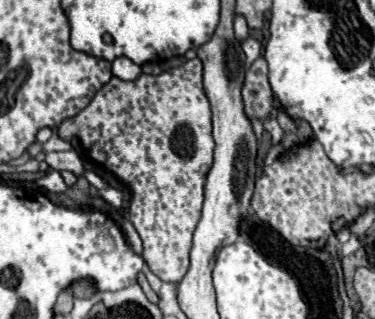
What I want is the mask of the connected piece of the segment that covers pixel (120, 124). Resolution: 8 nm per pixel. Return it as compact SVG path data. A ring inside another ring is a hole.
M196 57L160 75L140 75L138 83L112 77L86 109L58 127L58 133L68 141L80 137L88 157L130 187L132 203L126 217L144 243L142 259L156 277L168 283L178 283L188 271L192 233L202 215L204 183L214 155L212 113L202 87L202 61Z

